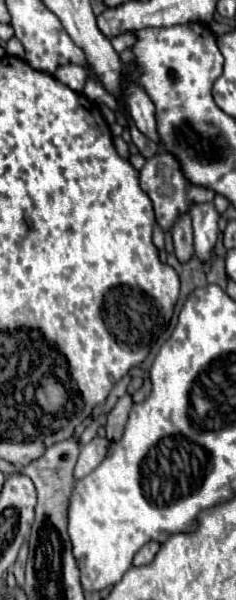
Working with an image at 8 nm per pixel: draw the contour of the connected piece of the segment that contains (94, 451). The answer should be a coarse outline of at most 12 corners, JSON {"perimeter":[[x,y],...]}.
{"perimeter":[[94,437],[80,451],[76,479],[96,469],[110,451],[106,437]]}

